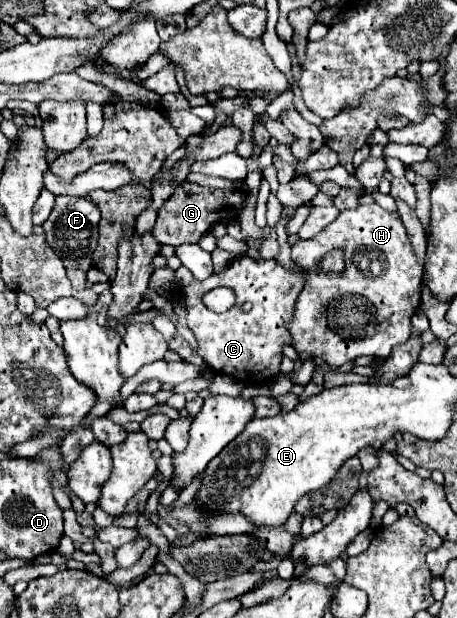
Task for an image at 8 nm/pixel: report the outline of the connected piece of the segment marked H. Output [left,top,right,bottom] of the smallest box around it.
[290,203,424,367]

